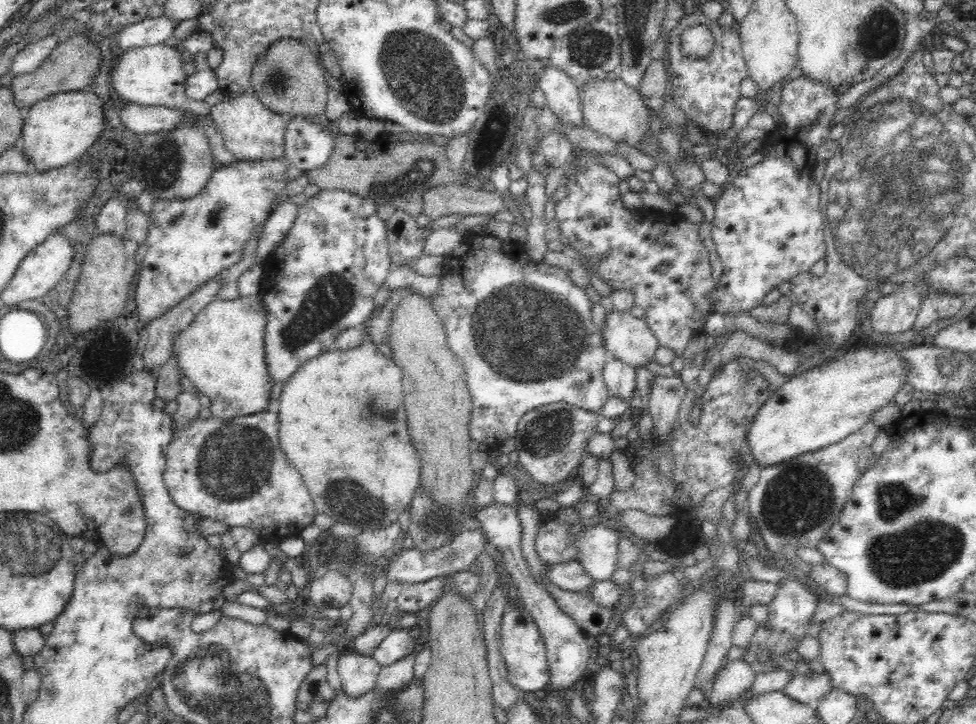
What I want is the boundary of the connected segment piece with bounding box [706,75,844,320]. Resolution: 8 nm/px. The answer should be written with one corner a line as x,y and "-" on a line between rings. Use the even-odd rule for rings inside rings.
803,75
785,82
779,88
780,100
776,104
780,121
775,130
770,132
761,145
765,152
763,158
753,166
737,169
730,180
722,186
716,198
715,215
712,219
711,238
723,268
722,276
714,290
710,290
708,301
712,312
731,320
732,316
750,312
752,308
762,305
768,292
784,282
801,274
808,274
810,267
825,258
824,217
821,206
821,188
812,179
812,170
817,161
817,152
822,144
830,139
836,126
834,118
838,114
840,90
826,83
814,81

